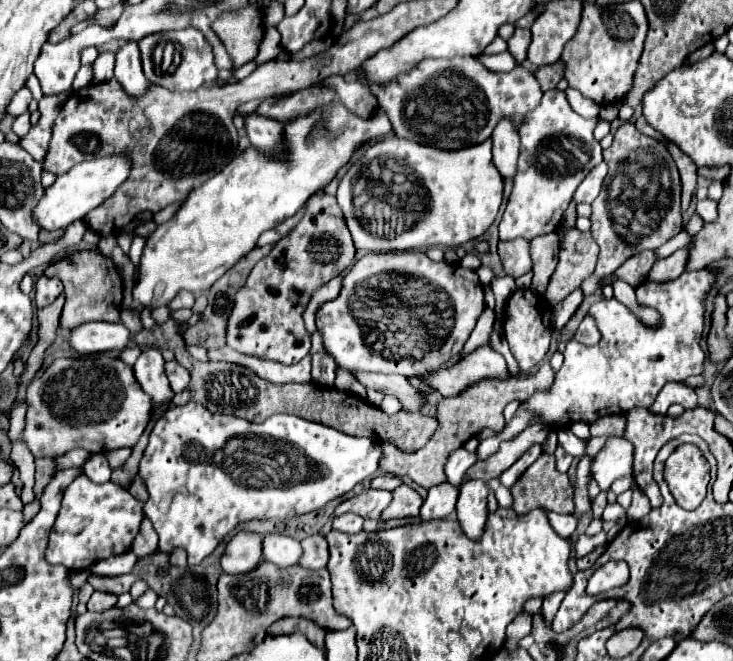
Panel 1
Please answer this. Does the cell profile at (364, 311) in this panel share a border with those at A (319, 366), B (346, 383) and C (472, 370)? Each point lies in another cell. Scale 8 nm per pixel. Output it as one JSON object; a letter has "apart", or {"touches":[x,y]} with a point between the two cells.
{"A":{"touches":[325,347]},"B":{"touches":[342,367]},"C":{"touches":[440,368]}}

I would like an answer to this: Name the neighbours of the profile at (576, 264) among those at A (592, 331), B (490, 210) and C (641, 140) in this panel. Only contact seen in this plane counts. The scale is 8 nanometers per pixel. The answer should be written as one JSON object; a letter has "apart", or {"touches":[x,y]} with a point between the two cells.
{"A":"apart","B":"apart","C":{"touches":[598,250]}}

